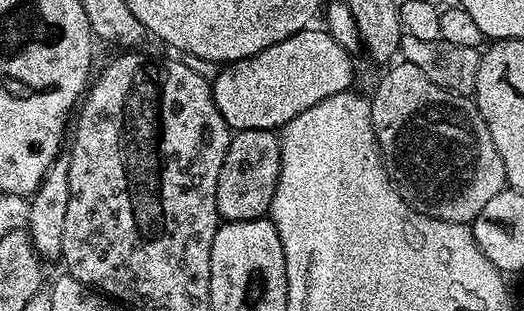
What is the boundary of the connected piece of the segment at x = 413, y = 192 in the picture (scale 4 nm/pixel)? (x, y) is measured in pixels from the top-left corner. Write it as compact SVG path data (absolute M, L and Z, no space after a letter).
M401 60L399 64L388 67L393 69L385 71L376 90L370 93L372 126L380 155L384 159L384 170L388 172L388 178L396 190L419 213L450 223L468 225L480 215L482 207L494 199L494 195L506 188L502 155L498 155L494 139L490 139L490 131L475 100L430 83L430 79L426 79L426 75L422 75L414 63Z

